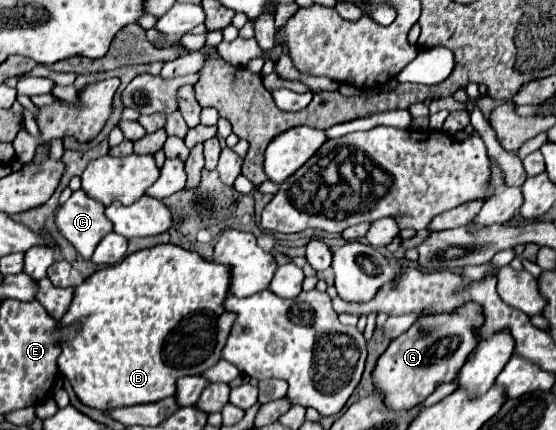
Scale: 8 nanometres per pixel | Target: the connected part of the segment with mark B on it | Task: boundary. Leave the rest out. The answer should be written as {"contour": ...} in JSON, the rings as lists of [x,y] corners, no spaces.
{"contour":[[[155,245],[151,249],[143,249],[139,253],[131,253],[127,255],[121,263],[113,265],[113,267],[105,267],[97,273],[93,273],[89,279],[85,279],[79,287],[75,287],[75,297],[73,303],[69,307],[69,311],[61,317],[63,325],[71,325],[75,321],[81,321],[81,329],[73,339],[67,339],[61,343],[63,353],[59,355],[59,371],[71,381],[77,397],[95,409],[117,409],[117,407],[129,407],[129,405],[111,405],[111,403],[153,403],[153,401],[161,401],[165,397],[173,397],[175,395],[175,385],[179,377],[185,375],[193,375],[193,373],[203,373],[209,367],[213,367],[219,359],[221,359],[221,351],[227,343],[227,335],[231,333],[231,327],[235,323],[235,315],[231,315],[231,311],[227,311],[223,307],[223,299],[229,295],[229,287],[231,287],[231,269],[227,265],[215,263],[215,261],[207,261],[201,255],[197,255],[195,251],[187,251],[179,245]]]}

